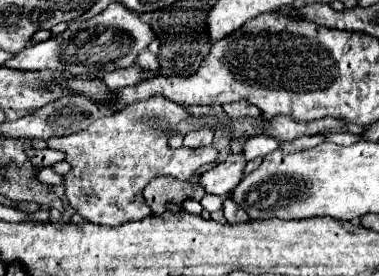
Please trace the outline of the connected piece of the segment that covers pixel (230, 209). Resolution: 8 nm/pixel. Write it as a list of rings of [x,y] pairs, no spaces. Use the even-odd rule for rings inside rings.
[[[224,199],[224,217],[226,217],[226,221],[228,221],[230,225],[250,221],[250,219],[246,217],[246,211],[244,211],[244,209],[238,209],[238,207],[234,205],[234,201],[230,201],[230,199]]]

